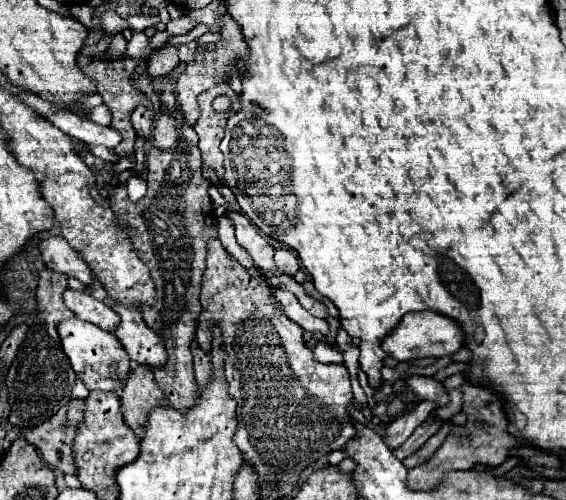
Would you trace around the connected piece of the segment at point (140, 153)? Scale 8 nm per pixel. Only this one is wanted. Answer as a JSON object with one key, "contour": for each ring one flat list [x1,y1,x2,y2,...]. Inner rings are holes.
{"contour":[[138,137,134,145,136,166,133,168,133,170,131,170,131,172,135,175,140,175,145,169,146,149,144,144,145,144,144,138]]}

